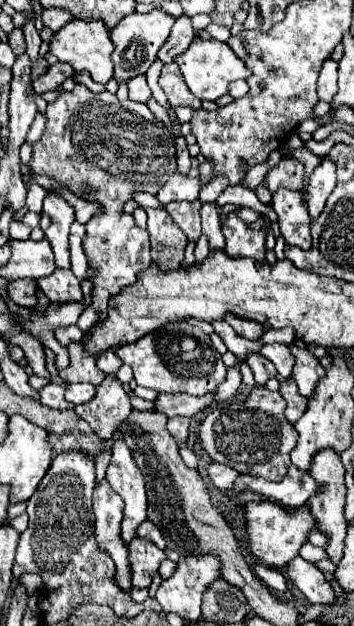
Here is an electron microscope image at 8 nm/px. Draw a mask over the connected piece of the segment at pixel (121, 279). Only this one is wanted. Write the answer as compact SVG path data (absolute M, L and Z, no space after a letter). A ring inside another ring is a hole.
M75 83L73 91L61 93L47 105L47 127L39 143L33 145L31 169L41 175L53 175L59 181L89 183L95 195L89 201L99 201L103 213L93 217L85 229L85 253L93 271L93 303L81 313L77 325L81 331L91 329L107 317L107 301L121 287L135 283L137 275L151 263L149 235L137 227L133 215L123 215L125 201L133 191L157 193L175 169L175 143L169 131L149 111L147 105L131 99L119 101L115 93L91 93L85 85Z

